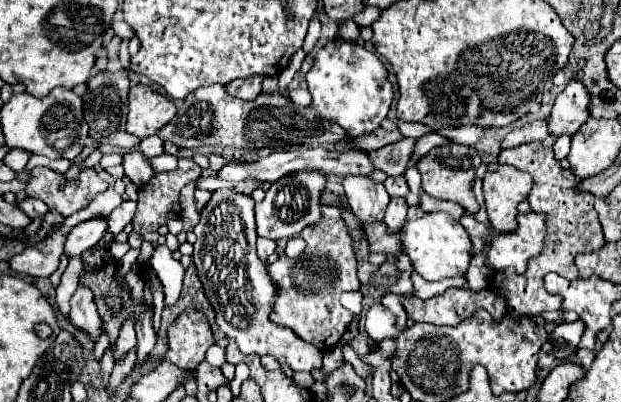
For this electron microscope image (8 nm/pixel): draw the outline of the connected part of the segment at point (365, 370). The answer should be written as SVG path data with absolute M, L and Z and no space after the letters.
M345 345L343 347L343 359L347 359L351 365L353 365L353 369L363 377L363 379L367 379L367 377L371 377L371 373L373 373L373 367L371 365L367 365L349 345Z

